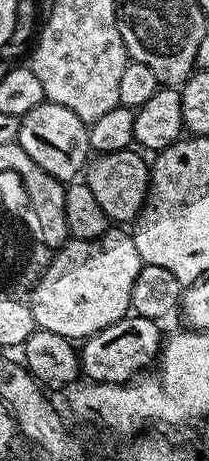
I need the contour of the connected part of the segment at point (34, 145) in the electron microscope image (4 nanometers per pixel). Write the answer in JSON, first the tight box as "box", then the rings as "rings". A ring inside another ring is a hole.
{"box":[16,100,91,182],"rings":[[[44,100],[20,117],[16,141],[37,164],[62,182],[74,181],[86,167],[91,149],[88,125],[63,105]]]}

